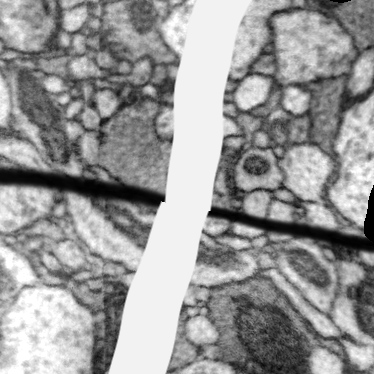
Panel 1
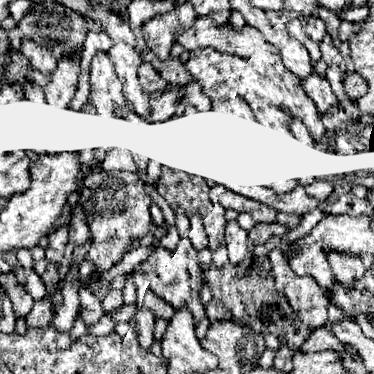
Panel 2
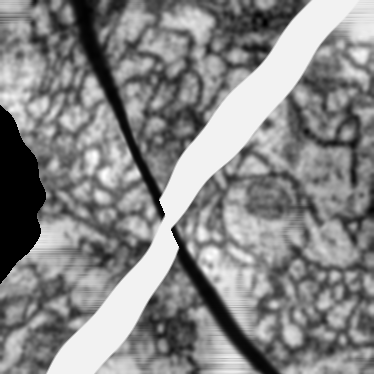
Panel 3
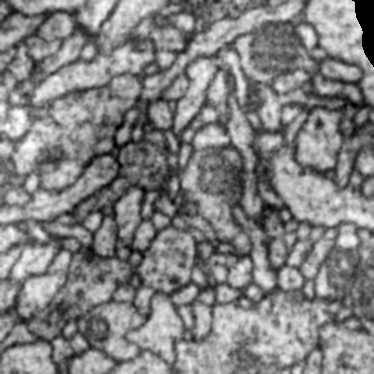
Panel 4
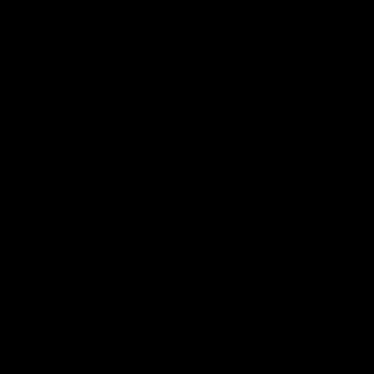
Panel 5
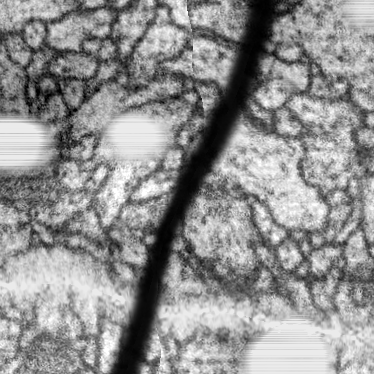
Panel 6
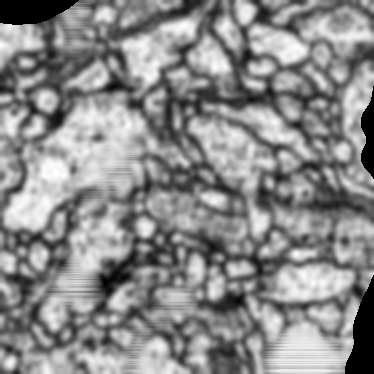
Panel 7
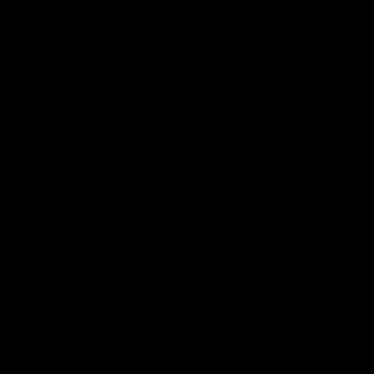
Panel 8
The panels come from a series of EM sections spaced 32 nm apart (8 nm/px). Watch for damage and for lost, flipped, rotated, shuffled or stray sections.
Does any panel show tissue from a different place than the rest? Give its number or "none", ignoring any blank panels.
1

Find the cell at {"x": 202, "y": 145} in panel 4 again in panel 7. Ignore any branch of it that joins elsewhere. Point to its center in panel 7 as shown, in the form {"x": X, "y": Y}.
{"x": 123, "y": 188}

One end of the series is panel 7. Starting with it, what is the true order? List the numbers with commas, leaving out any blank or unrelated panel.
7, 6, 3, 2, 4

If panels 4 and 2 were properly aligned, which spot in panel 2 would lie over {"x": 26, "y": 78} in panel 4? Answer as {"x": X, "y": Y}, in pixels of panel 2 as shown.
{"x": 310, "y": 38}

